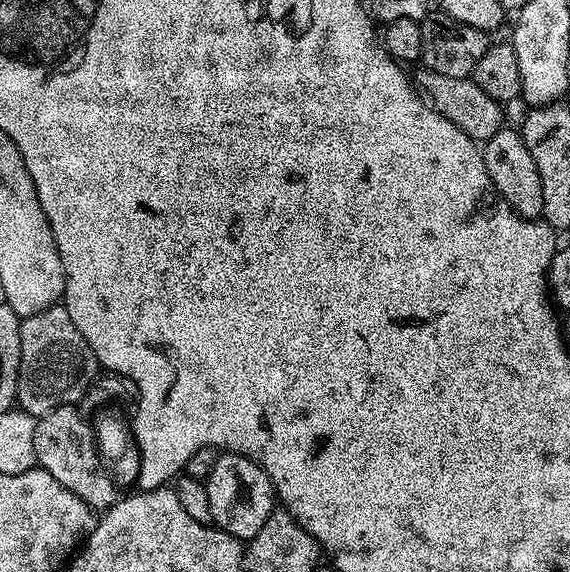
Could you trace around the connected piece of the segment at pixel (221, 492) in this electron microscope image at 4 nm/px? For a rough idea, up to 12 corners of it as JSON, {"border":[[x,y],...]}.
{"border":[[224,452],[205,484],[212,522],[250,539],[277,505],[263,468]]}

